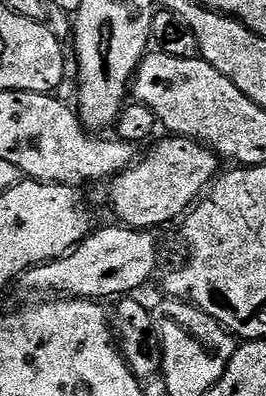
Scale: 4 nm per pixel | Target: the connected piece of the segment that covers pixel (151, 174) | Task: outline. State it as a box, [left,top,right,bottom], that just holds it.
[107,136,220,231]

